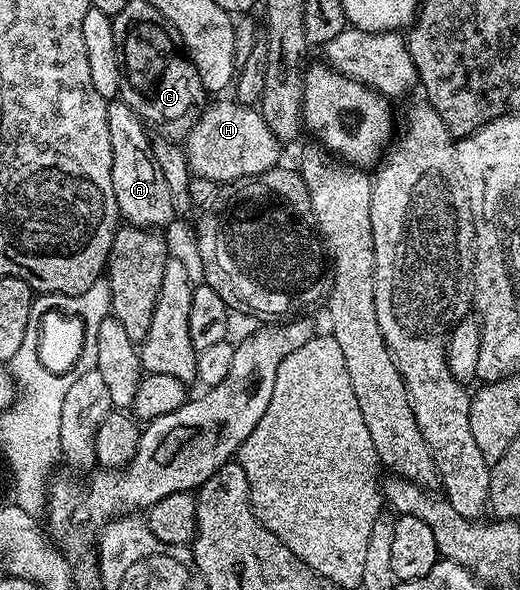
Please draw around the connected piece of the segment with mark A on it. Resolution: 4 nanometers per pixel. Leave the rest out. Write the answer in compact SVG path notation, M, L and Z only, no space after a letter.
M121 100L107 103L109 144L113 147L113 196L117 200L120 219L124 223L144 228L163 228L177 218L173 199L161 170L154 159L145 123L129 104Z

